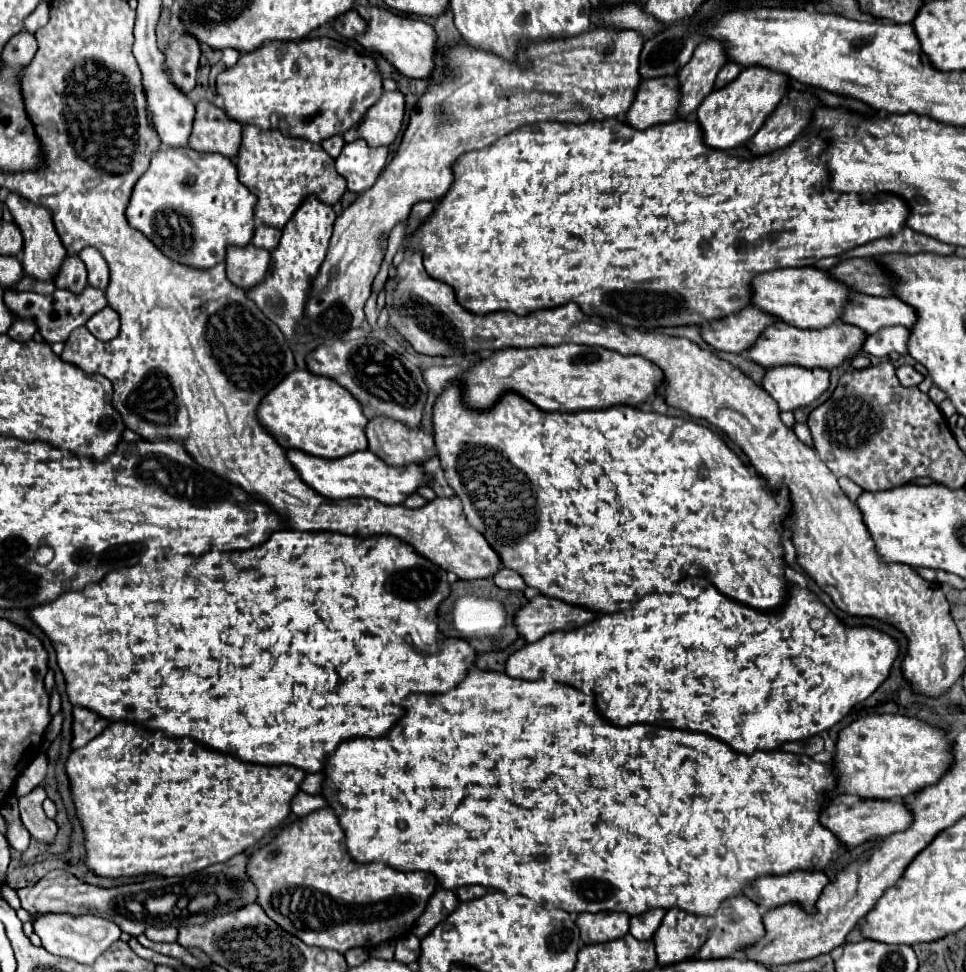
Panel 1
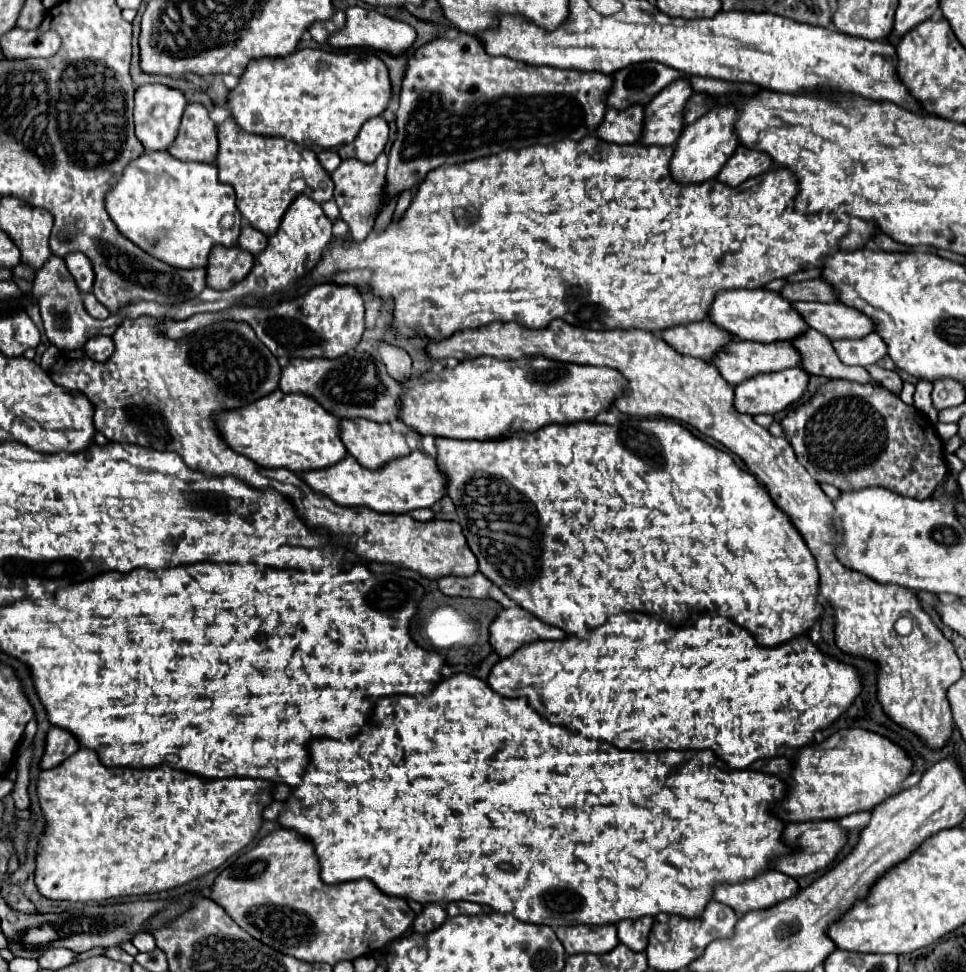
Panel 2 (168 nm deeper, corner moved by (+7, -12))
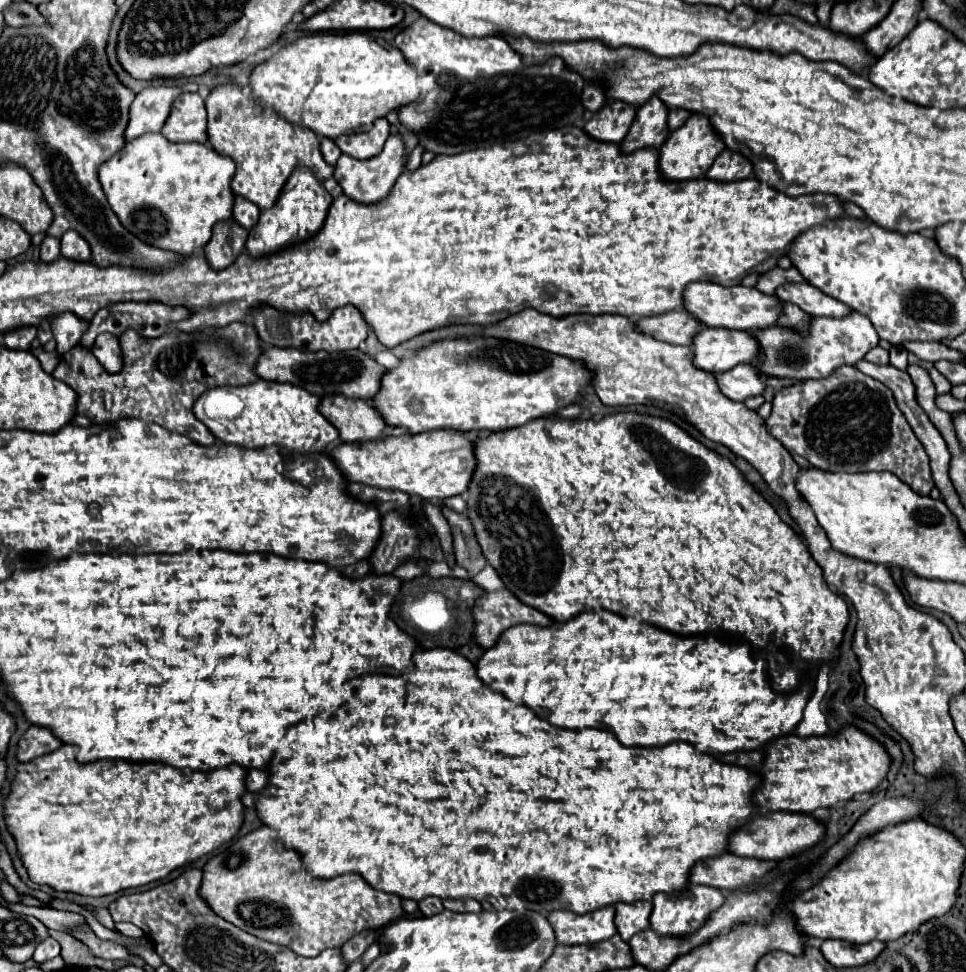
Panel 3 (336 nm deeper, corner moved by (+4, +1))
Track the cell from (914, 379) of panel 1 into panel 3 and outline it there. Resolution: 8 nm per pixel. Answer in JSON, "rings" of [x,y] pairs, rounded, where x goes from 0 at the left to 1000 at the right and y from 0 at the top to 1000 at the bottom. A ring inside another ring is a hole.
{"rings":[[[907,356],[907,358],[903,358],[903,360],[894,366],[894,370],[903,372],[903,374],[919,374],[919,360]]]}

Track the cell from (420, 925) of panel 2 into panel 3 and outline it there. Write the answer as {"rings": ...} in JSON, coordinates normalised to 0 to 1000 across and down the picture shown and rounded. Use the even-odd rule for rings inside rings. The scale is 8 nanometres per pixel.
{"rings":[[[443,922],[443,924],[435,926],[435,928],[433,928],[433,934],[435,934],[435,938],[437,938],[439,942],[447,942],[447,940],[453,940],[455,936],[460,936],[458,926],[455,926],[455,924],[449,924],[449,922]]]}

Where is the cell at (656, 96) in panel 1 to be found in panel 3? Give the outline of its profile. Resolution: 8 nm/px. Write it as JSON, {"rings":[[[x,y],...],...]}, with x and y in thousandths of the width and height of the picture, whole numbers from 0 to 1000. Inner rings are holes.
{"rings":[[[629,105],[619,115],[615,115],[607,128],[605,134],[611,138],[611,142],[621,146],[634,146],[642,148],[646,140],[652,134],[652,128],[656,126],[658,111],[648,105]]]}

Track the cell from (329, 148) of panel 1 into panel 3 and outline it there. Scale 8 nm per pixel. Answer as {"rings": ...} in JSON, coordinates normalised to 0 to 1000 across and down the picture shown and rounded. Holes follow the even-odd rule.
{"rings":[[[333,142],[333,160],[335,160],[335,165],[342,169],[342,171],[346,171],[348,169],[348,165],[352,163],[352,152],[344,146],[344,144],[340,144],[340,142]]]}

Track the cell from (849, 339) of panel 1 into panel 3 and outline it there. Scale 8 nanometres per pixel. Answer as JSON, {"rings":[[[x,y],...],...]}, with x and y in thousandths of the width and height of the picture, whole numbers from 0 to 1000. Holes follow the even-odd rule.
{"rings":[[[725,337],[714,360],[718,377],[737,385],[785,368],[785,352],[778,344],[754,337]]]}

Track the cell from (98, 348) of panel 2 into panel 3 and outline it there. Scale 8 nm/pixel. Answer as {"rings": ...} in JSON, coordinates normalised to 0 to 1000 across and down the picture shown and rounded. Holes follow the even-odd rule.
{"rings":[[[104,344],[97,352],[95,364],[108,377],[108,381],[112,381],[112,383],[124,383],[126,381],[126,360],[124,360],[124,352],[120,346]]]}

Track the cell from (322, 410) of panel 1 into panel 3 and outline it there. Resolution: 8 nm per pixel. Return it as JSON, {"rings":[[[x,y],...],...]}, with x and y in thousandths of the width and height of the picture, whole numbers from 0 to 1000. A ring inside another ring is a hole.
{"rings":[[[265,391],[263,395],[244,397],[244,399],[240,397],[236,401],[248,407],[248,412],[253,414],[251,426],[242,432],[215,430],[209,420],[211,407],[207,407],[201,414],[203,430],[209,436],[213,436],[213,440],[232,457],[244,457],[253,461],[273,461],[273,459],[290,457],[296,461],[296,465],[333,465],[344,453],[350,451],[350,442],[329,424],[331,409],[325,405],[319,405],[308,397]]]}

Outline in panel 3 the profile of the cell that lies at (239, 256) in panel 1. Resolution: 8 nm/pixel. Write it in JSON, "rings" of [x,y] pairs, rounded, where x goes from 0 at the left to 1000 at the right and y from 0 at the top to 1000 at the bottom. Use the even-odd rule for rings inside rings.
{"rings":[[[244,226],[236,228],[226,228],[219,235],[219,245],[211,253],[211,261],[222,278],[232,278],[236,276],[246,261],[253,257],[257,237],[253,237]]]}

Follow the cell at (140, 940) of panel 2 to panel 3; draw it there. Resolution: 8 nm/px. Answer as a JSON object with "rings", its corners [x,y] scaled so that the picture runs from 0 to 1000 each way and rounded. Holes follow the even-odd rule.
{"rings":[[[122,949],[120,951],[120,957],[126,959],[128,963],[133,963],[133,965],[145,965],[145,963],[149,963],[149,959],[143,953],[135,951],[135,949]]]}

